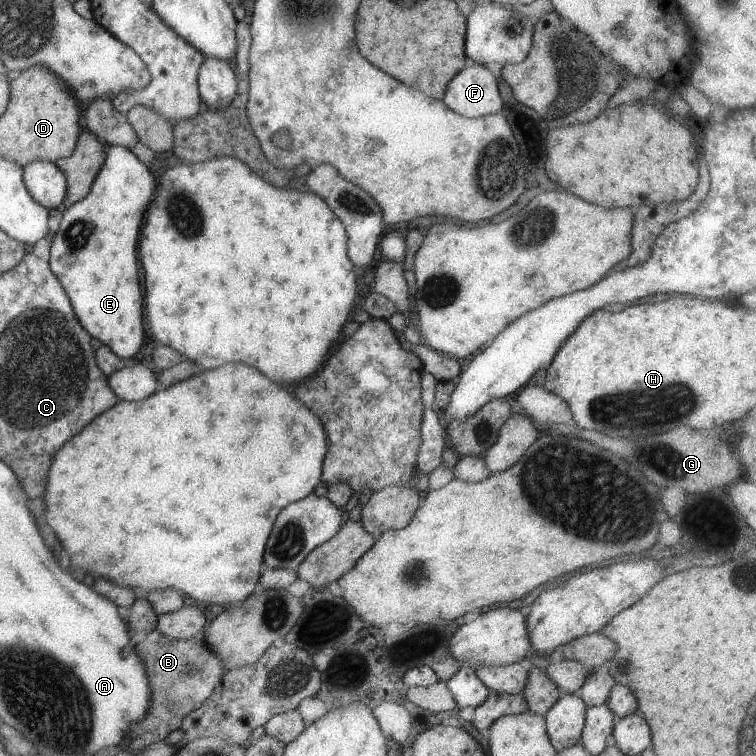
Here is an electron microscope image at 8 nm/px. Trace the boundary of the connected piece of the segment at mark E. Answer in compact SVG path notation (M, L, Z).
M104 144L105 158L97 171L89 192L75 204L68 206L53 235L48 260L51 272L61 283L79 324L91 338L107 345L122 359L133 356L143 342L143 316L141 316L141 286L137 270L137 244L141 222L149 200L155 192L155 178L147 166L130 150L117 145Z

